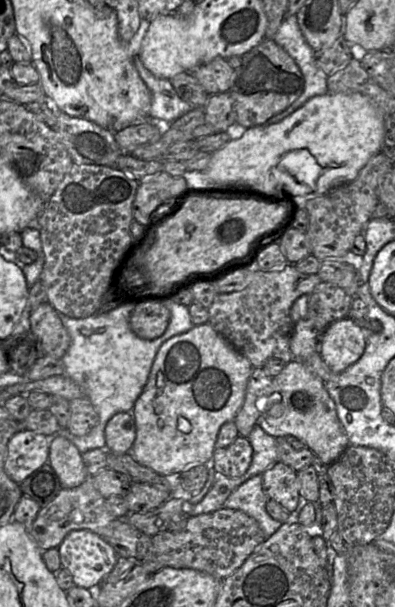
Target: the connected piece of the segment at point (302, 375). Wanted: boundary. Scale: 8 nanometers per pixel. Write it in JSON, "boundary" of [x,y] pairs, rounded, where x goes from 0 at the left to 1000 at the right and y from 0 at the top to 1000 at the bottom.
{"boundary":[[[757,593],[724,598],[716,610],[694,623],[701,646],[711,649],[716,682],[689,687],[661,685],[648,699],[681,717],[704,722],[727,717],[759,723],[815,763],[846,763],[884,733],[881,720],[853,685],[851,669],[835,654],[823,629]]]}

